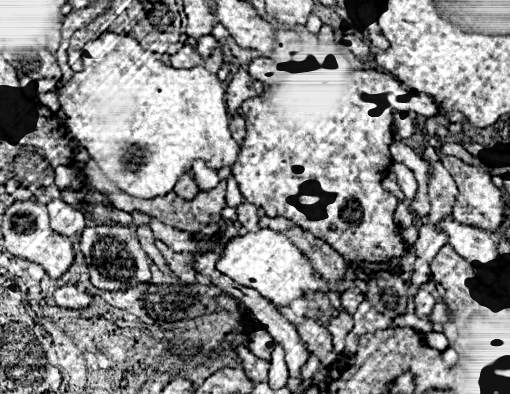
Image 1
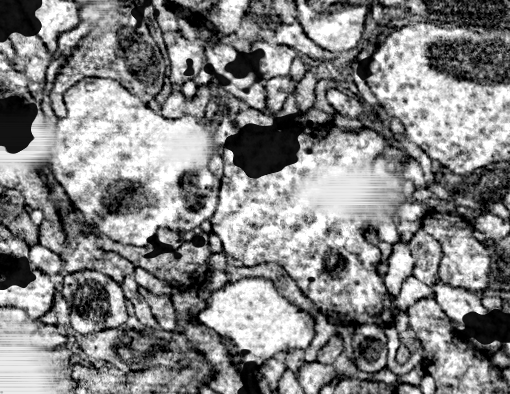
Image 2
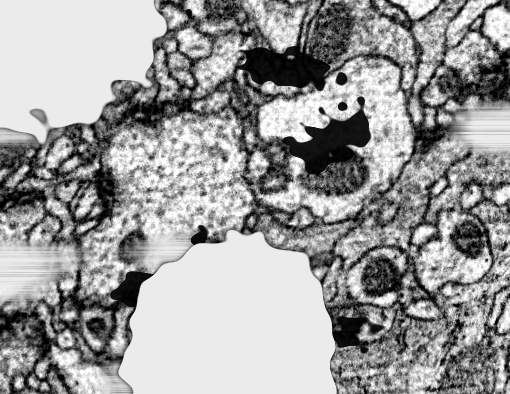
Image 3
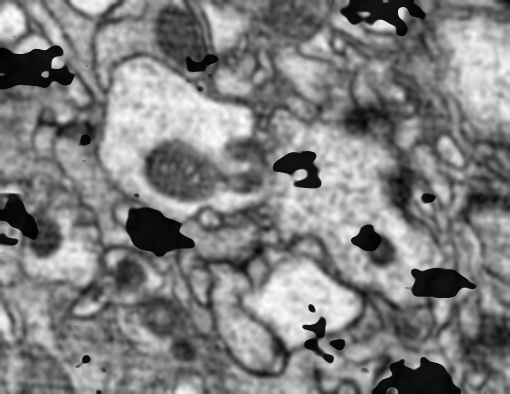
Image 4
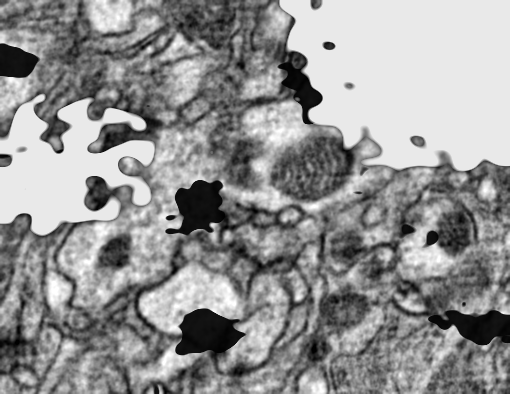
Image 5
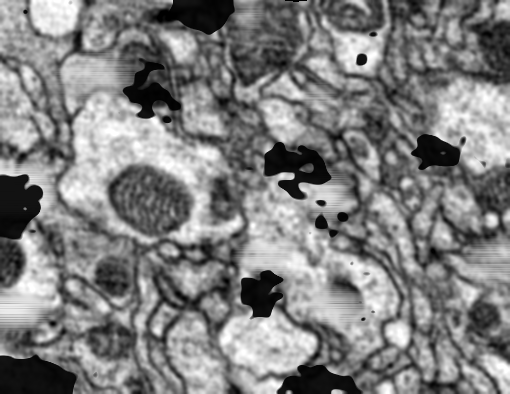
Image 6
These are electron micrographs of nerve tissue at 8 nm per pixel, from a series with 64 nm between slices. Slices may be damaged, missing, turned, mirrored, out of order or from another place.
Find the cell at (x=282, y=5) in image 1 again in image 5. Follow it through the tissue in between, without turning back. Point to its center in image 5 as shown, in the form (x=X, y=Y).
(x=179, y=47)

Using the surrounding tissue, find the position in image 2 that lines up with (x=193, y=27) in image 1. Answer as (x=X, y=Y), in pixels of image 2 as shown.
(x=176, y=74)

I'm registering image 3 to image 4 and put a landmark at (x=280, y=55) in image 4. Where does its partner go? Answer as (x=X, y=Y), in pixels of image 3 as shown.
(x=229, y=55)

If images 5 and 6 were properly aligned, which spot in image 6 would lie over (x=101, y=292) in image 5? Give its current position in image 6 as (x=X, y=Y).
(x=355, y=333)

